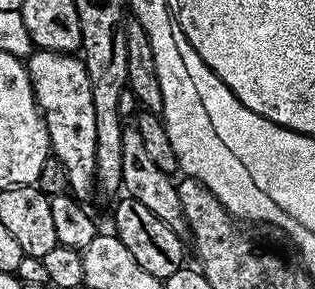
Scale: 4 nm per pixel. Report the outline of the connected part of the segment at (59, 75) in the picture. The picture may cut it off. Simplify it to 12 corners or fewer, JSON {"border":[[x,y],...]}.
{"border":[[32,50],[29,81],[70,194],[96,190],[97,121],[78,54]]}

